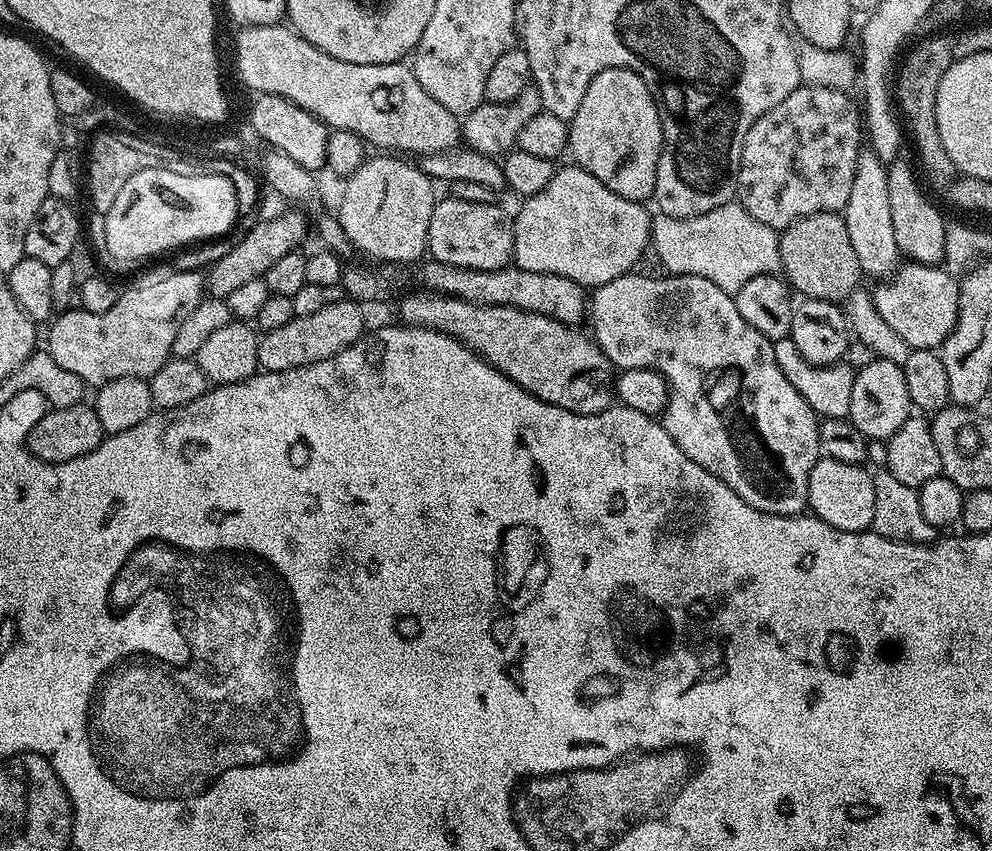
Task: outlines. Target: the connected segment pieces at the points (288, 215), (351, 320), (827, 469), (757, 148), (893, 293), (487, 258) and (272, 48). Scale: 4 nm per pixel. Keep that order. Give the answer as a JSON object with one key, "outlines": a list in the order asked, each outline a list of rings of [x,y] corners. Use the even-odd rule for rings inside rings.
{"outlines":[[[[284,212],[281,216],[276,216],[273,220],[268,220],[265,224],[256,224],[221,260],[216,260],[212,264],[212,269],[206,272],[206,292],[208,296],[222,296],[227,298],[231,292],[238,290],[238,286],[246,286],[246,282],[254,282],[261,279],[282,258],[282,254],[297,251],[304,240],[304,216],[300,212]]],[[[351,298],[338,302],[330,302],[323,310],[315,314],[296,316],[279,330],[263,333],[258,339],[258,362],[265,372],[281,372],[294,370],[298,366],[311,366],[314,362],[322,362],[326,358],[334,358],[346,346],[365,335],[364,312],[359,303]]],[[[821,458],[816,461],[814,470],[810,470],[810,486],[808,487],[808,508],[811,515],[817,516],[822,522],[826,522],[830,526],[834,526],[834,530],[846,530],[847,532],[867,532],[874,522],[874,482],[872,481],[873,473],[867,467],[851,464],[850,462],[838,462],[837,460],[829,460]]],[[[801,86],[798,90],[794,90],[794,94],[790,94],[790,98],[782,98],[778,106],[766,110],[766,114],[762,114],[762,118],[758,118],[754,126],[750,126],[750,134],[746,134],[746,142],[742,142],[742,158],[738,166],[738,182],[736,183],[738,203],[748,211],[750,218],[758,218],[758,222],[766,226],[783,230],[789,228],[798,216],[809,216],[819,212],[843,213],[846,198],[850,198],[850,186],[854,183],[854,174],[862,151],[862,112],[857,101],[855,104],[848,95],[849,93],[843,88]]],[[[904,262],[887,282],[880,282],[871,293],[878,314],[908,344],[909,349],[939,349],[952,333],[958,318],[960,282],[942,266]]],[[[445,195],[437,199],[430,214],[427,255],[433,260],[469,268],[470,270],[498,270],[509,267],[512,259],[512,220],[500,209],[499,203],[464,202]]],[[[267,24],[266,26],[244,26],[236,36],[236,72],[240,80],[256,94],[274,94],[285,96],[290,102],[302,106],[310,114],[314,114],[329,129],[350,130],[356,132],[376,150],[387,150],[392,154],[407,154],[412,158],[423,158],[430,154],[450,152],[462,144],[461,121],[446,106],[434,102],[422,86],[414,78],[411,67],[407,63],[394,64],[359,64],[358,62],[342,62],[342,58],[334,58],[318,46],[306,42],[288,26]]]]}

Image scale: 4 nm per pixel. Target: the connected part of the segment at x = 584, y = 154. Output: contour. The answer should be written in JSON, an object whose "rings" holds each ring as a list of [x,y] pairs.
{"rings":[[[625,68],[602,70],[590,82],[578,114],[568,124],[568,148],[576,155],[575,163],[594,174],[602,186],[610,186],[614,194],[651,201],[656,191],[656,167],[664,149],[662,112],[652,89]]]}

